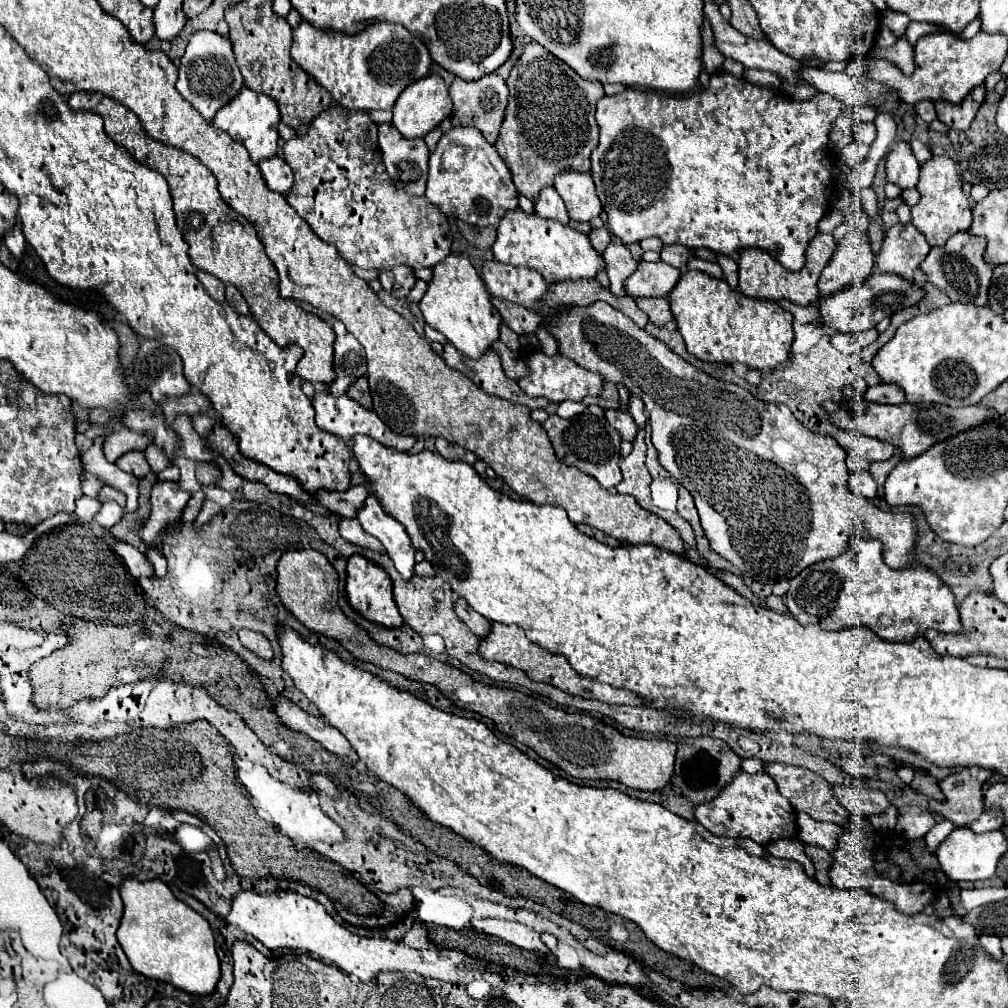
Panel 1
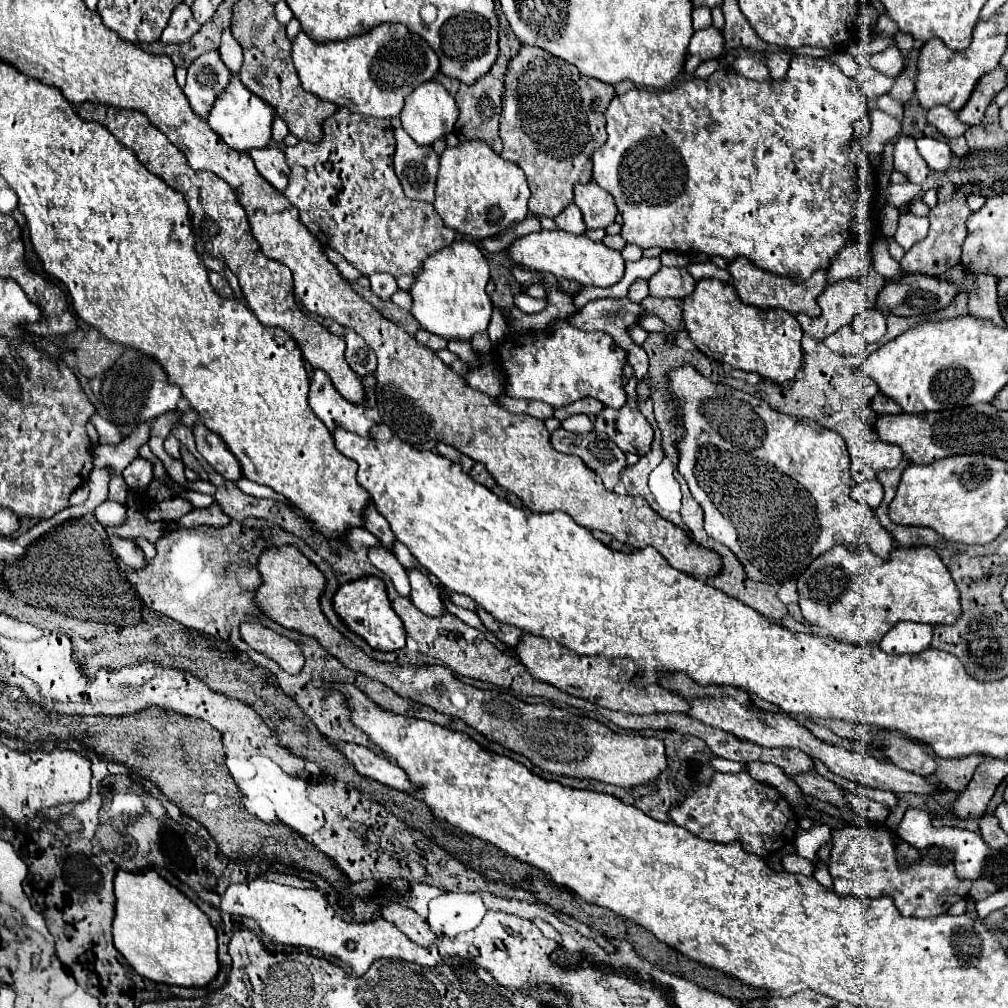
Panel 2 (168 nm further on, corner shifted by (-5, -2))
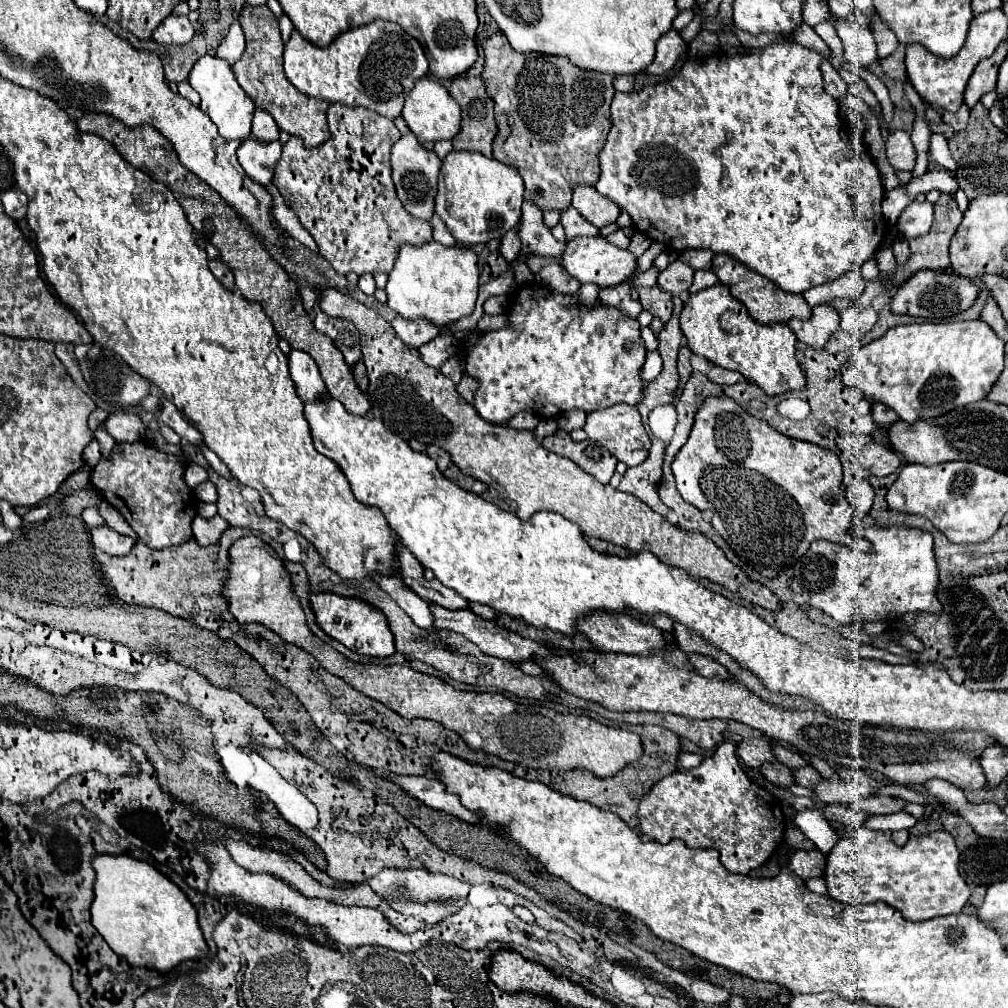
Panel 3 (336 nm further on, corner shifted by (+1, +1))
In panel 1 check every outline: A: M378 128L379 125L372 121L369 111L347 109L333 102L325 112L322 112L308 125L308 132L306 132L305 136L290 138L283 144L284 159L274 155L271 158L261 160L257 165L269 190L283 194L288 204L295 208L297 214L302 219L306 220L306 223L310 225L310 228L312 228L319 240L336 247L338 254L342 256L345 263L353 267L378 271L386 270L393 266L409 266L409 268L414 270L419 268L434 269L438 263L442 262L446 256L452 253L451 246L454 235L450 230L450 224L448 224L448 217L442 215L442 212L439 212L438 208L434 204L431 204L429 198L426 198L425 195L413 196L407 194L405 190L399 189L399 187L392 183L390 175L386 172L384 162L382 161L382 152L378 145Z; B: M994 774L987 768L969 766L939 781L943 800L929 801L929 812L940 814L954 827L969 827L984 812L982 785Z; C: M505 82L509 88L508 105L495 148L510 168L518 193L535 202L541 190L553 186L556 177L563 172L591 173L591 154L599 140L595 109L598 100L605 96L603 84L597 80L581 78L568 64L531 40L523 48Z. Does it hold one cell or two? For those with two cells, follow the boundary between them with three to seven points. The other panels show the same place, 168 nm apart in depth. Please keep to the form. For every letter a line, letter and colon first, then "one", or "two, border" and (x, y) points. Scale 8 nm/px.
A: two, border (284, 159), (284, 162), (292, 172), (291, 185), (284, 195)
B: one
C: one

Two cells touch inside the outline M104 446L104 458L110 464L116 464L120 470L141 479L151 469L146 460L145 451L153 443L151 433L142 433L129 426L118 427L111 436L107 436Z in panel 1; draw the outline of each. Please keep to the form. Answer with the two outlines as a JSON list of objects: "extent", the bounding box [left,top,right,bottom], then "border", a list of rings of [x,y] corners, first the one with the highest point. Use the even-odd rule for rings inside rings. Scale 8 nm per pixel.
[{"extent":[104,426,153,464],"border":[[[129,426],[118,427],[111,436],[107,436],[104,446],[104,458],[114,464],[120,456],[131,450],[146,451],[148,445],[153,443],[151,433],[142,433]]]},{"extent":[115,450,151,479],"border":[[[141,450],[126,452],[116,460],[115,464],[120,470],[127,474],[133,474],[133,476],[136,476],[138,479],[144,478],[144,476],[147,476],[151,471],[150,465],[146,460],[145,451]]]}]

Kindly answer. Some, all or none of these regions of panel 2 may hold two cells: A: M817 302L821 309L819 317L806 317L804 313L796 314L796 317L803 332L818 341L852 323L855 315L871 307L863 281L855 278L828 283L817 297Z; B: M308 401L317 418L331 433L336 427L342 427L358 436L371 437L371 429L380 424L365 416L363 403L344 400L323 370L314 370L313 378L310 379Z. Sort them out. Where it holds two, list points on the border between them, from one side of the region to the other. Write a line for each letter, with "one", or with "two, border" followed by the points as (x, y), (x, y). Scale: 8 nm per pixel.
A: one
B: one

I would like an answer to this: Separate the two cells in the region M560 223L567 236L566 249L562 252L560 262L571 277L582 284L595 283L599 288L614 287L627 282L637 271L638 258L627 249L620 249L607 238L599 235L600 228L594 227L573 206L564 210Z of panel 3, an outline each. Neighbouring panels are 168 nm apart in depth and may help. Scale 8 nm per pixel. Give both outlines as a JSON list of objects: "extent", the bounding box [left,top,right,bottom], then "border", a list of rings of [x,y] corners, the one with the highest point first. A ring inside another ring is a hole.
[{"extent":[560,206,600,242],"border":[[[573,206],[564,210],[560,223],[565,229],[567,242],[577,237],[599,237],[600,228],[594,227]]]},{"extent":[559,237,638,288],"border":[[[577,237],[566,242],[566,249],[559,259],[571,277],[582,284],[595,283],[599,288],[614,287],[627,282],[637,271],[638,258],[627,249],[620,249],[604,237]]]}]

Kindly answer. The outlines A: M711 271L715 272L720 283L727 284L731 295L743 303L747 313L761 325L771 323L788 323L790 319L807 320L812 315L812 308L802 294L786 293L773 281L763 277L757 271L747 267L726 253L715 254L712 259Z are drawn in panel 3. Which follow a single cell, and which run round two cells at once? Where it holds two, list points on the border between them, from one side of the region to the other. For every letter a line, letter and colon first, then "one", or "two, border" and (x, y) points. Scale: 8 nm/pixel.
A: one

